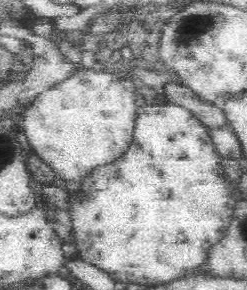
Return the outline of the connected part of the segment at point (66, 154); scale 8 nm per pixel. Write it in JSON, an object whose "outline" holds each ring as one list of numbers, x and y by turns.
{"outline":[[90,66,79,67,69,78,38,94,28,108,16,115,18,131,26,148,34,149,47,164,51,164,57,178,65,180,81,181,83,176,89,174,91,168,119,160,121,152,125,152,125,148,129,146,137,112,137,106,133,104,133,96,128,91,127,83,119,74]]}

